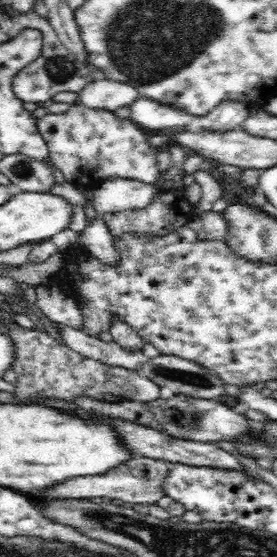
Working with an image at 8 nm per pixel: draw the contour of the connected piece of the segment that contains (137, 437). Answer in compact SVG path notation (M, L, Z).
M112 419L114 426L117 426L123 442L129 446L129 450L137 452L141 457L154 458L157 460L174 463L186 463L189 466L204 466L224 468L226 471L247 470L247 467L237 459L237 457L227 454L225 450L217 448L215 444L207 444L207 442L193 442L193 440L177 440L171 436L165 436L157 430L151 430L145 426L139 426L127 420Z

